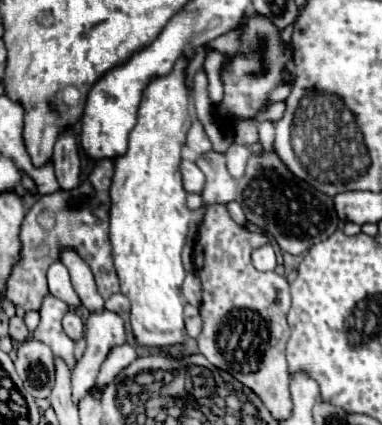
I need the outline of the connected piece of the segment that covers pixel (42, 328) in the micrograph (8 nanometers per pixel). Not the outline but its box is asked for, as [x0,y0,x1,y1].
[33,294,75,368]

